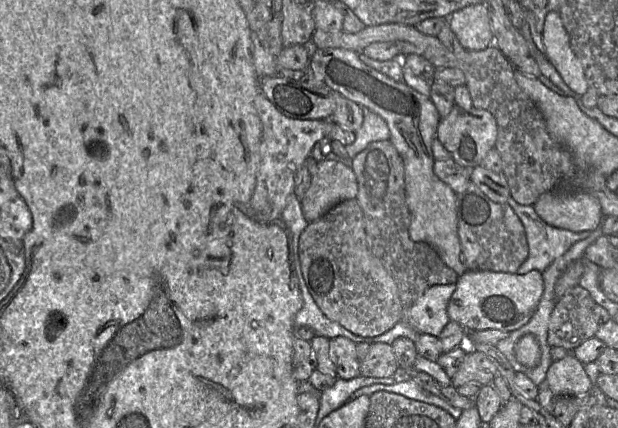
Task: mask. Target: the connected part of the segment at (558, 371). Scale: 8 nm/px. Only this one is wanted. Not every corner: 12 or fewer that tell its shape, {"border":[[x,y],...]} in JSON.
{"border":[[573,354],[553,361],[545,380],[556,397],[592,386]]}

